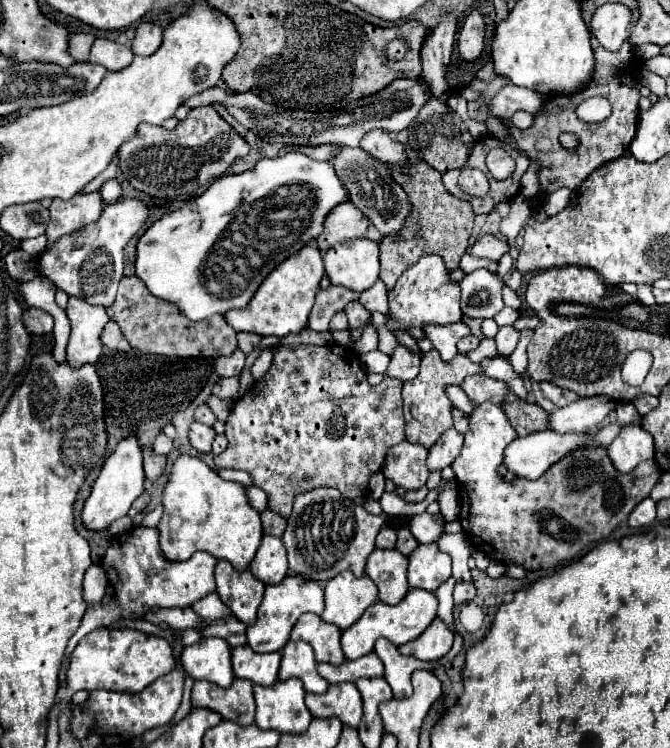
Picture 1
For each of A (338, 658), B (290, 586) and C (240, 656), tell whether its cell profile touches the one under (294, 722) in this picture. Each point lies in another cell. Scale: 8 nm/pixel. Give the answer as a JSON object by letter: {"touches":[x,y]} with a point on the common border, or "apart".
{"A":"apart","B":"apart","C":{"touches":[266,685]}}

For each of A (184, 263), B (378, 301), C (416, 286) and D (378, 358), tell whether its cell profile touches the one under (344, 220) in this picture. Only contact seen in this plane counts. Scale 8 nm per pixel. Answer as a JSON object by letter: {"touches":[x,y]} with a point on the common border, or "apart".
{"A":{"touches":[328,216]},"B":"apart","C":"apart","D":"apart"}

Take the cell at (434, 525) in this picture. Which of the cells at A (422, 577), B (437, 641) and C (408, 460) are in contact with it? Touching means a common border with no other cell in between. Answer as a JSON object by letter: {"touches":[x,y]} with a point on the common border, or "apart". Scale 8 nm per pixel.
{"A":{"touches":[427,543]},"B":"apart","C":"apart"}

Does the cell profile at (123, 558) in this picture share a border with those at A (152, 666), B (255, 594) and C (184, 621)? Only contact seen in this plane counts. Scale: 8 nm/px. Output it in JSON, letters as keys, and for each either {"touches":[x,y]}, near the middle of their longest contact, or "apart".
{"A":{"touches":[84,636]},"B":{"touches":[214,575]},"C":{"touches":[171,607]}}

